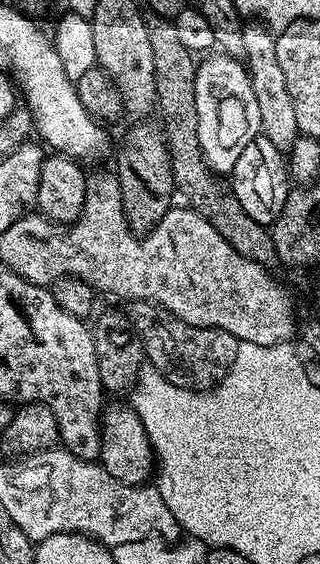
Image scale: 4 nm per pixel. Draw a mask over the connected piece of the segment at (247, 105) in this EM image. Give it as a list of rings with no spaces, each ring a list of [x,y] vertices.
[[[221,51],[205,56],[196,67],[194,103],[198,103],[198,143],[208,168],[216,175],[231,174],[242,151],[262,133],[258,99],[245,62]]]

